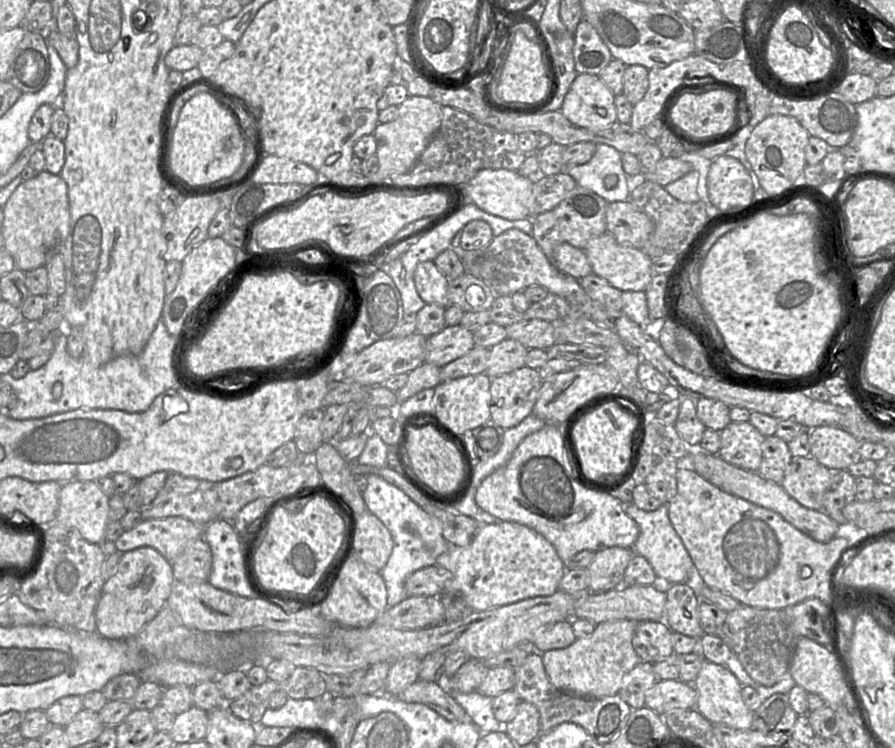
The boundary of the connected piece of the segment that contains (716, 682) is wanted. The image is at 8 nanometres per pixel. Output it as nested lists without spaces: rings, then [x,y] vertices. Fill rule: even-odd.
[[[704,661],[693,683],[697,692],[695,709],[711,723],[721,723],[734,729],[752,729],[753,713],[745,704],[737,677],[725,666]]]

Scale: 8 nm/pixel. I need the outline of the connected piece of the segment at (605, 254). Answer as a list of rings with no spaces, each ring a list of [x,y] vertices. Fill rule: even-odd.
[[[610,233],[591,239],[583,249],[593,274],[621,291],[645,291],[654,275],[652,258],[644,250],[618,242]]]

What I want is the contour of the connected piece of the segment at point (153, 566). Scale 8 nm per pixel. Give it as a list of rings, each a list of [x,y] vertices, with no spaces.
[[[154,548],[121,553],[117,570],[105,582],[95,610],[97,633],[110,640],[131,640],[166,605],[174,584],[171,562]]]

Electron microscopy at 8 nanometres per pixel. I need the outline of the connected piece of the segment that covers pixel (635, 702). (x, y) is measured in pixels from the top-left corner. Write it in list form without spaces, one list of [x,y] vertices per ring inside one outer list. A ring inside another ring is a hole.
[[[639,662],[622,680],[618,695],[632,710],[645,706],[645,696],[658,679],[653,664]]]

